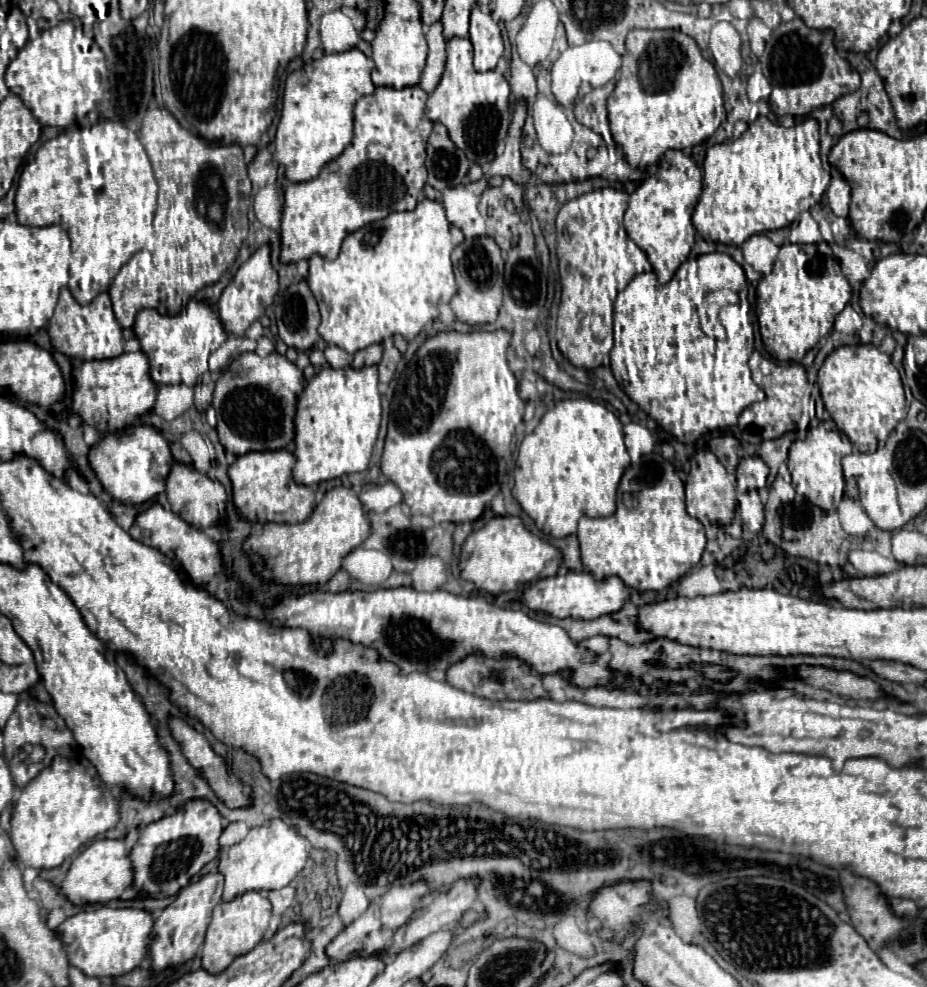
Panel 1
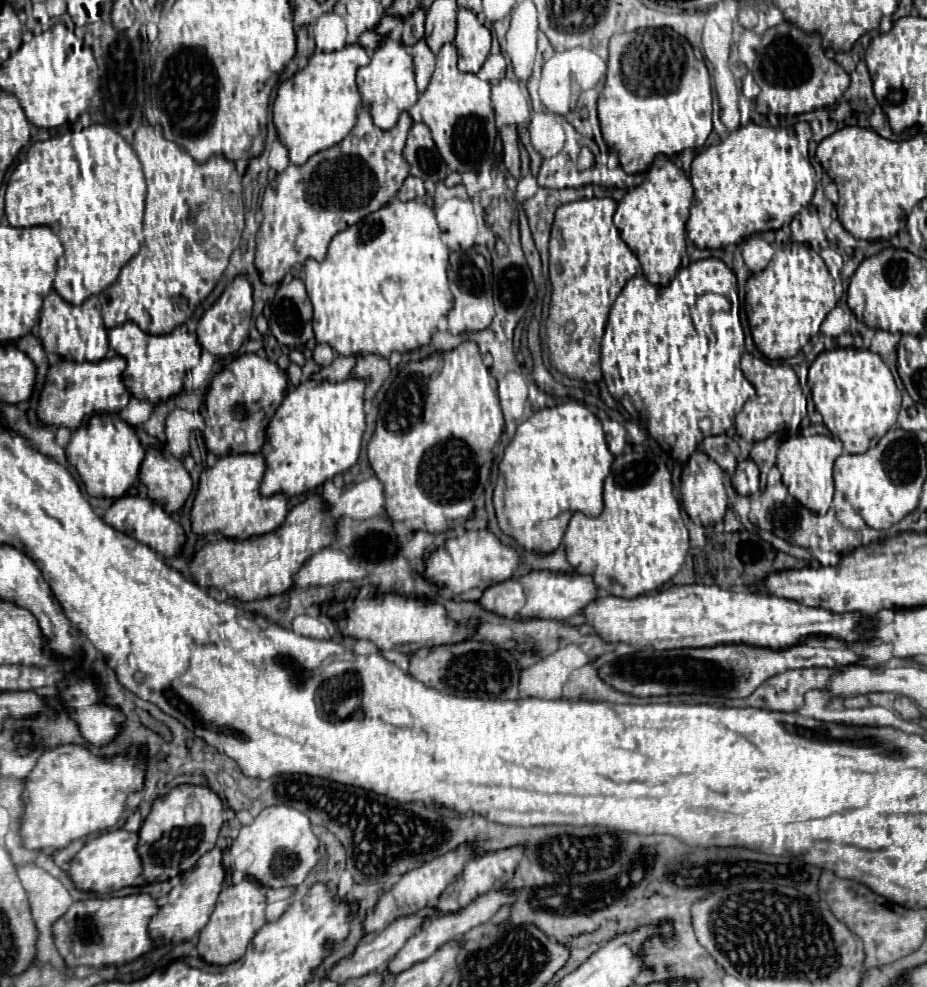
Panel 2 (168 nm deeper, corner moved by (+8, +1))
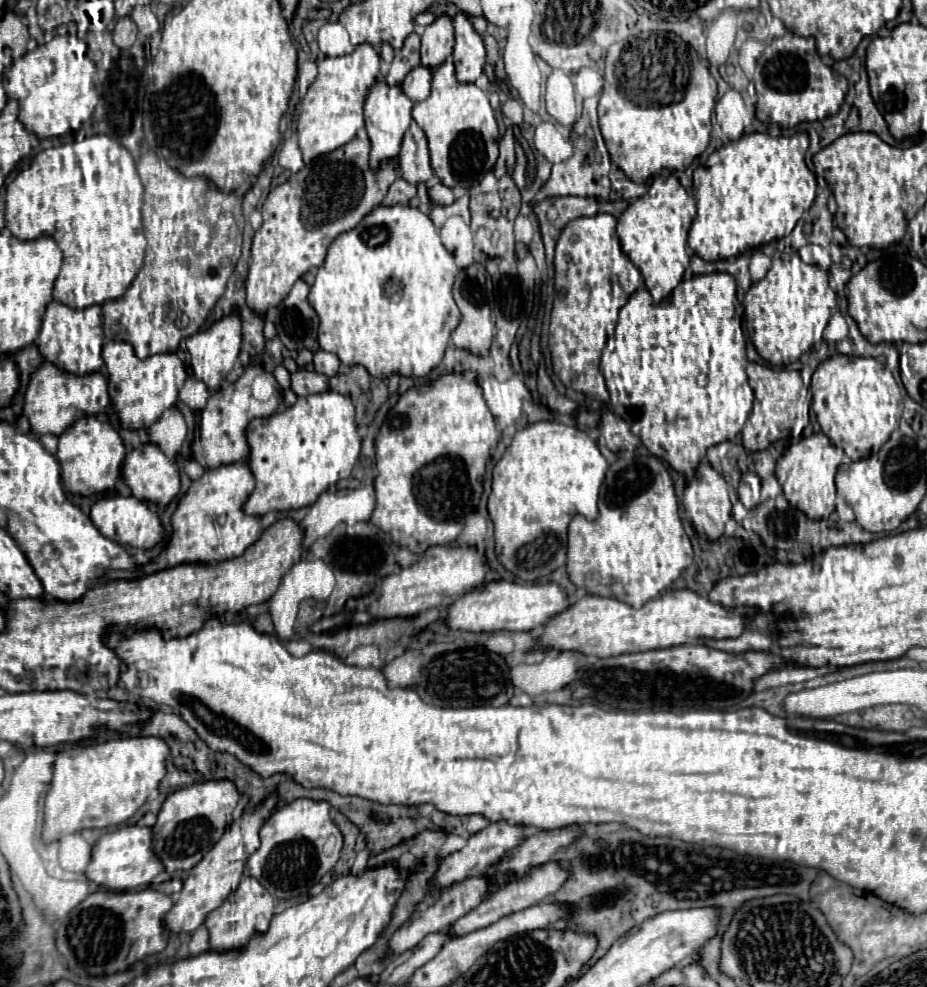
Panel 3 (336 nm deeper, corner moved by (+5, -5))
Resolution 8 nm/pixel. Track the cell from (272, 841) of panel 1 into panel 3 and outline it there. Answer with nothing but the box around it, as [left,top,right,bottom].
[245,799,343,899]

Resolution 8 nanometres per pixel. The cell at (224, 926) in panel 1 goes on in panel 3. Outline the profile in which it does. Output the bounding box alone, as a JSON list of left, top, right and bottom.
[205,877,275,953]

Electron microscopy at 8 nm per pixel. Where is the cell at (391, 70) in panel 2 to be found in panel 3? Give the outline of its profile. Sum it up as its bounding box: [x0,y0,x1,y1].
[365,77,413,167]

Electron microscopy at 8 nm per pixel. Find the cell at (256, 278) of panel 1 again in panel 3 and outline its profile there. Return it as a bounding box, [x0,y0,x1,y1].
[185,309,243,389]

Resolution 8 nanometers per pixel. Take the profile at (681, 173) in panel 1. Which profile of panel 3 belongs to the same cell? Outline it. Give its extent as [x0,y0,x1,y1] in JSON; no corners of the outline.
[617,173,695,301]

